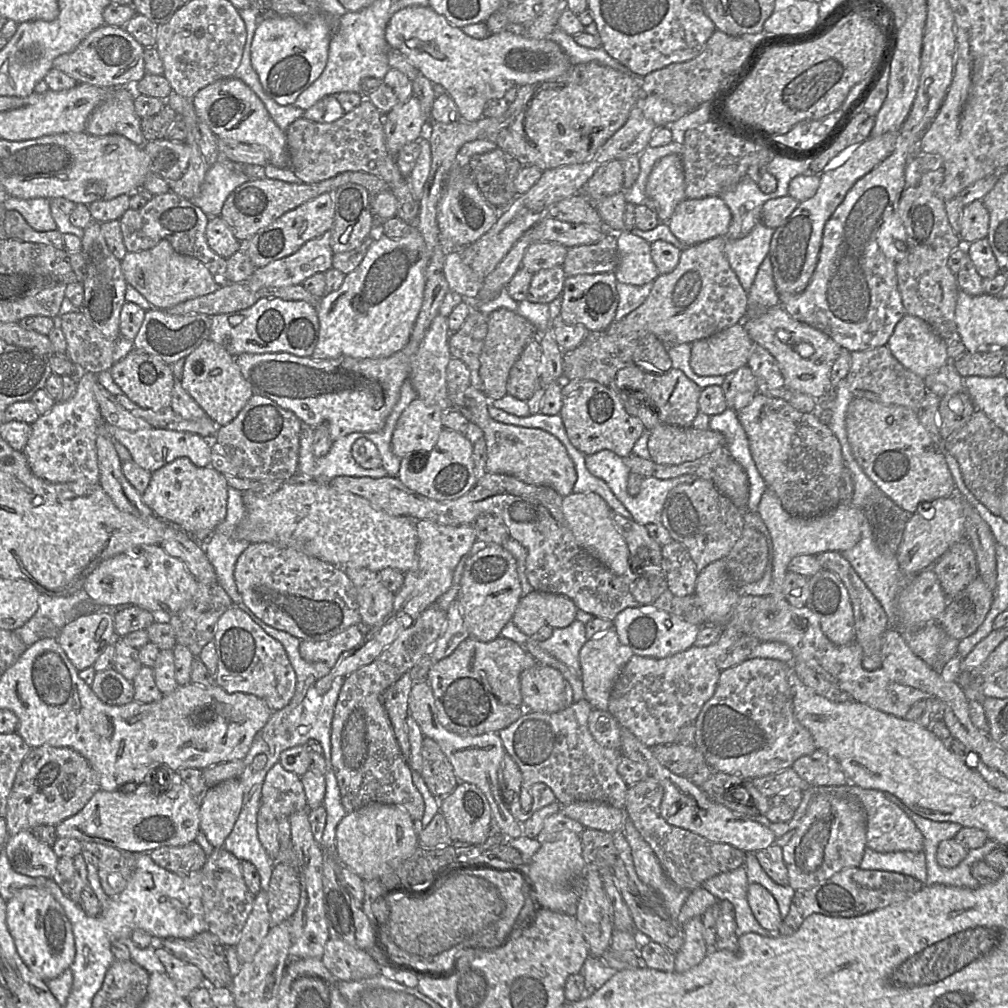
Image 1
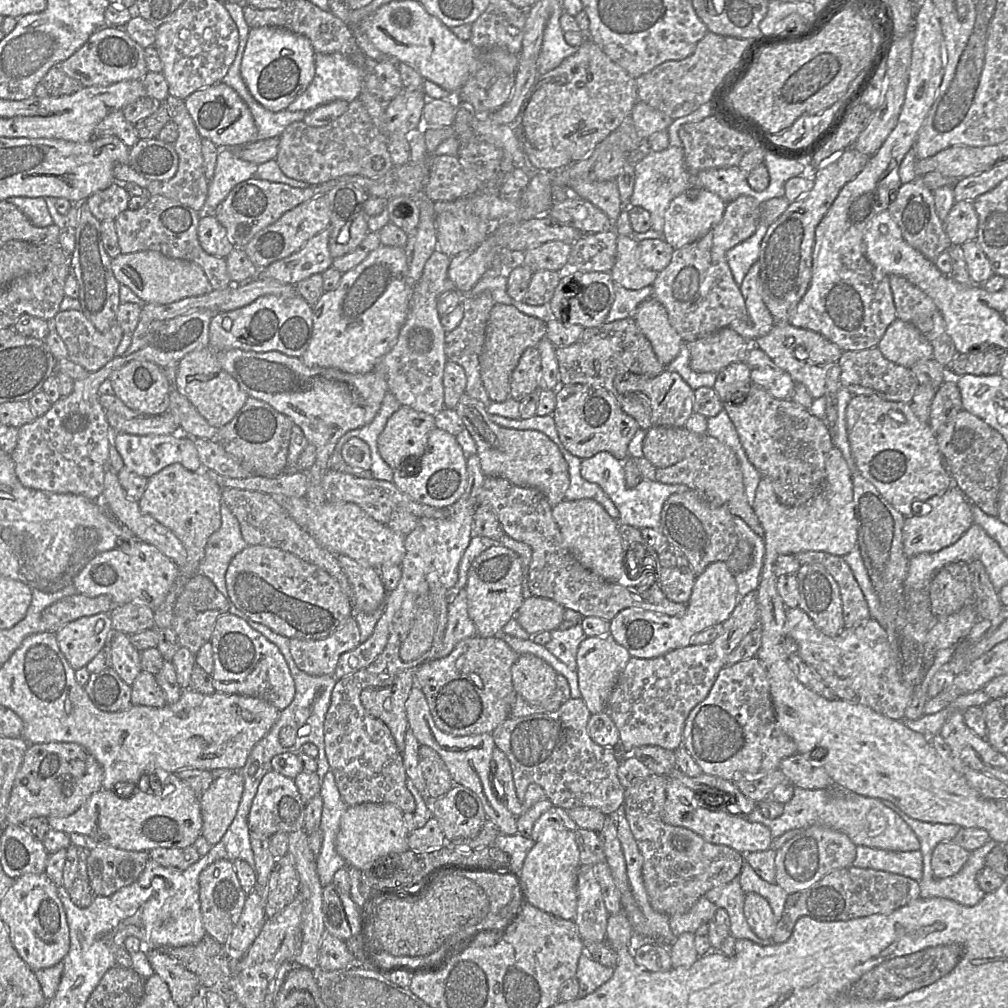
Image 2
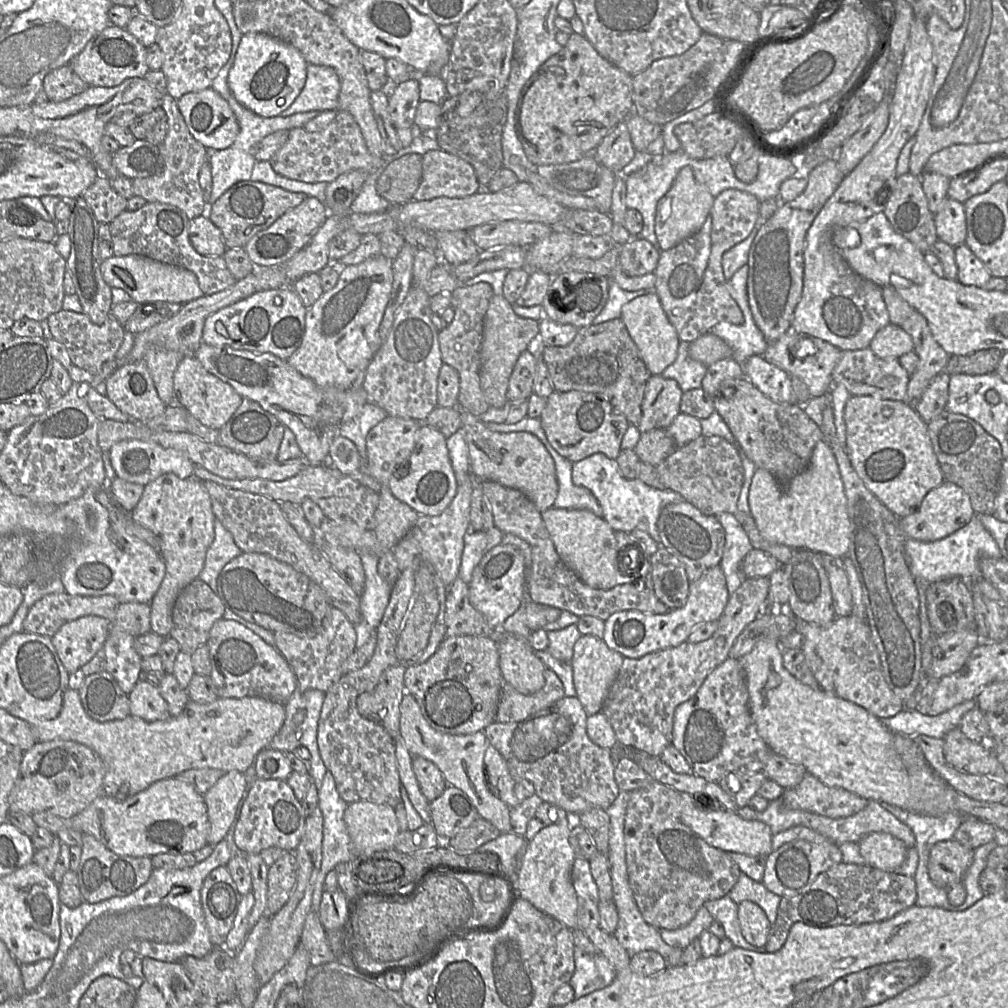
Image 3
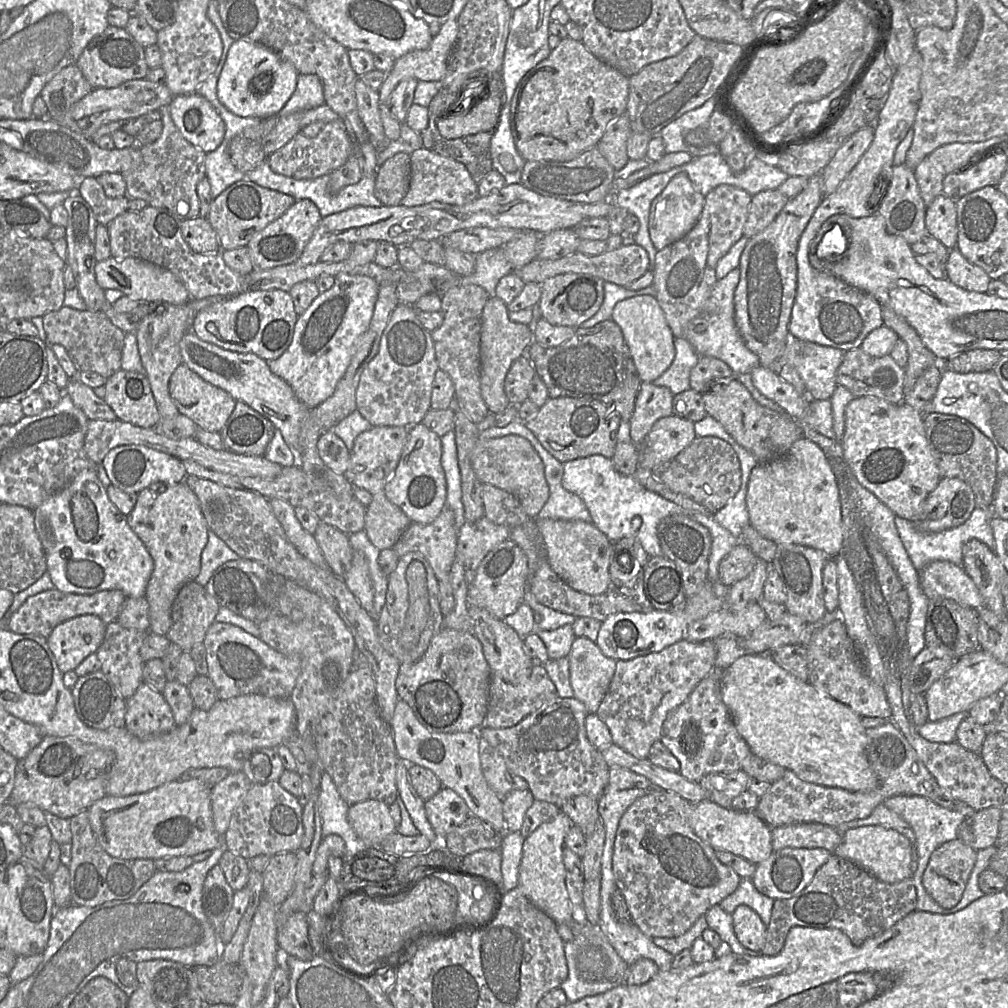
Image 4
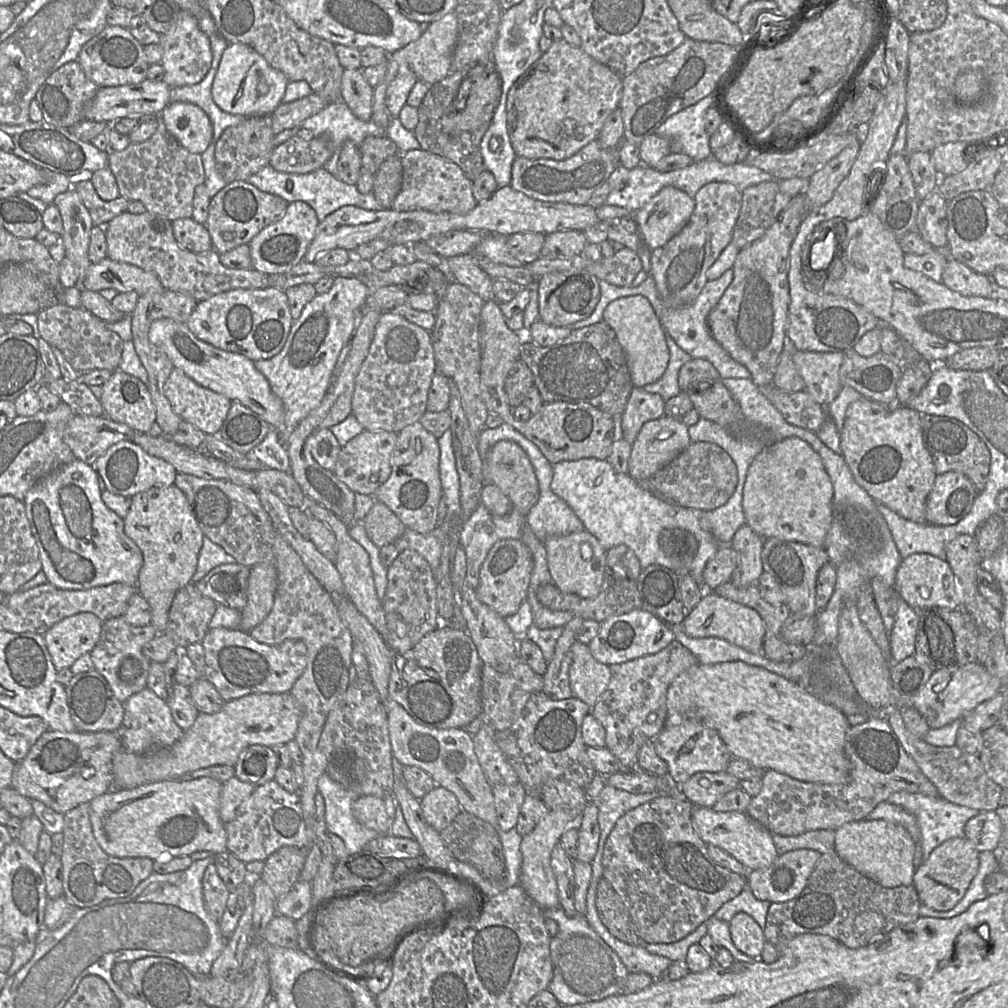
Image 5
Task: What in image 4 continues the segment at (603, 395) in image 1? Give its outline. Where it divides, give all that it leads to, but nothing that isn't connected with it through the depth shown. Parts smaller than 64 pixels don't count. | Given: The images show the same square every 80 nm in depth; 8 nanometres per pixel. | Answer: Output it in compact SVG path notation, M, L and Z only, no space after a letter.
M558 397L549 398L532 419L523 423L547 452L565 463L591 455L602 455L611 459L621 420L618 414L611 412L599 400Z

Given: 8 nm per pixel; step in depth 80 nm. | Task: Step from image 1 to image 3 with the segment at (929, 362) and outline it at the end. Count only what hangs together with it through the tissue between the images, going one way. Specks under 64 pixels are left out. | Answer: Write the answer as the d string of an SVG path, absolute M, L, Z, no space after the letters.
M889 323L876 333L870 342L871 349L878 357L895 358L913 351L911 336L901 327Z

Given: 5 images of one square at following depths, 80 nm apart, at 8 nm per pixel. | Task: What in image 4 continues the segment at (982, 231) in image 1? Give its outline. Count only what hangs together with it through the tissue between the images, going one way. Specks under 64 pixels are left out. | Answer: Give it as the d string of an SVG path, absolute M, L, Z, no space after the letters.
M944 194L937 196L926 209L925 225L930 236L938 239L949 250L955 248L958 235L956 202Z

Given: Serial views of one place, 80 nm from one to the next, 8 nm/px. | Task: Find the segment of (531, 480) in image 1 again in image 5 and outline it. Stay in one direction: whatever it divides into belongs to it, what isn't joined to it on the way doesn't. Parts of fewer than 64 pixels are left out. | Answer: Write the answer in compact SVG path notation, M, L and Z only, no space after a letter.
M500 440L481 460L481 468L484 482L498 487L509 498L513 508L526 517L539 498L539 486L533 466L524 450L513 441Z

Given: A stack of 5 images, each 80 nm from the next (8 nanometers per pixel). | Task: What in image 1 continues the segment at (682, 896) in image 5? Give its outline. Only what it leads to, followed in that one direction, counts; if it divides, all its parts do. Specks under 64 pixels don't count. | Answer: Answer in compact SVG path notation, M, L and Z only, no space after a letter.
M648 775L628 787L624 810L628 819L650 845L665 874L679 887L694 890L703 882L721 873L742 866L746 853L726 843L712 842L694 832L673 826L661 815L663 788L659 782Z

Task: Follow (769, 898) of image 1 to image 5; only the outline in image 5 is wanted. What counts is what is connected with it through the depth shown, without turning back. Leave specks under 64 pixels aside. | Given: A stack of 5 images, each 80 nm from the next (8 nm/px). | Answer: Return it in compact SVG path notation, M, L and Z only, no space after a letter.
M738 912L729 921L731 939L742 953L759 959L764 946L764 932L747 913Z

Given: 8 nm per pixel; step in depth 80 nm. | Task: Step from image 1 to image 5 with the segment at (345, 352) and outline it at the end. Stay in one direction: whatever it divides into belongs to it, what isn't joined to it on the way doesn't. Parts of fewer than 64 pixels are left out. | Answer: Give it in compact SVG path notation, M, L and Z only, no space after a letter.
M336 278L327 292L317 294L303 308L280 353L267 360L254 361L255 368L267 378L272 392L283 403L284 423L277 431L286 447L297 425L321 404L332 384L338 355L342 347L350 343L369 293L370 289L358 279Z

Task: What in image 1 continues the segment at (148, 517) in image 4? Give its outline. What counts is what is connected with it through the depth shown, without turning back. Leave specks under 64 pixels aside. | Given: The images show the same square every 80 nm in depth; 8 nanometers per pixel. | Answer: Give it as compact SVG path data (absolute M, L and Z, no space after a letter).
M179 457L152 473L142 501L158 518L203 544L225 519L230 488L227 479L211 466L198 467L189 458Z

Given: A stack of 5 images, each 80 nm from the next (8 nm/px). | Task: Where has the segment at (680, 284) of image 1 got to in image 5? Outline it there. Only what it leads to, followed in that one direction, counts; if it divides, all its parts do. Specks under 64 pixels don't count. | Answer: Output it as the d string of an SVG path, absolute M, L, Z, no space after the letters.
M711 182L694 197L695 208L686 226L651 253L651 274L667 305L680 307L694 301L708 282L706 272L731 243L739 216L742 192L729 182Z

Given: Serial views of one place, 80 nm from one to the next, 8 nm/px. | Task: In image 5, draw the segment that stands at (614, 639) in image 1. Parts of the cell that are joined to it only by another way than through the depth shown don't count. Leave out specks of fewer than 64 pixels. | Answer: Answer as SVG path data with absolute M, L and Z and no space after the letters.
M575 641L571 646L570 686L573 694L591 709L605 692L611 677L610 666L598 662L588 644Z

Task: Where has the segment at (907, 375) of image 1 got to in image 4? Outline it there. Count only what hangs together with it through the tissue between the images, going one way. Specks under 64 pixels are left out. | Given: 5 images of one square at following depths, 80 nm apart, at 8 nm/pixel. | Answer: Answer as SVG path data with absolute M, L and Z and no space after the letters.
M861 348L844 352L837 369L837 383L850 390L855 397L875 396L899 404L905 396L905 370L891 356L874 357Z

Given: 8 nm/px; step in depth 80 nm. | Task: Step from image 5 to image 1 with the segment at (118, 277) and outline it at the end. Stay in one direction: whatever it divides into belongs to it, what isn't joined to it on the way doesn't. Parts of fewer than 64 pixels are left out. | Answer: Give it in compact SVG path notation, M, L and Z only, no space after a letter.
M167 240L151 249L128 252L121 260L126 282L141 293L153 308L167 310L181 302L215 292L219 286L208 268L198 259L175 251Z

